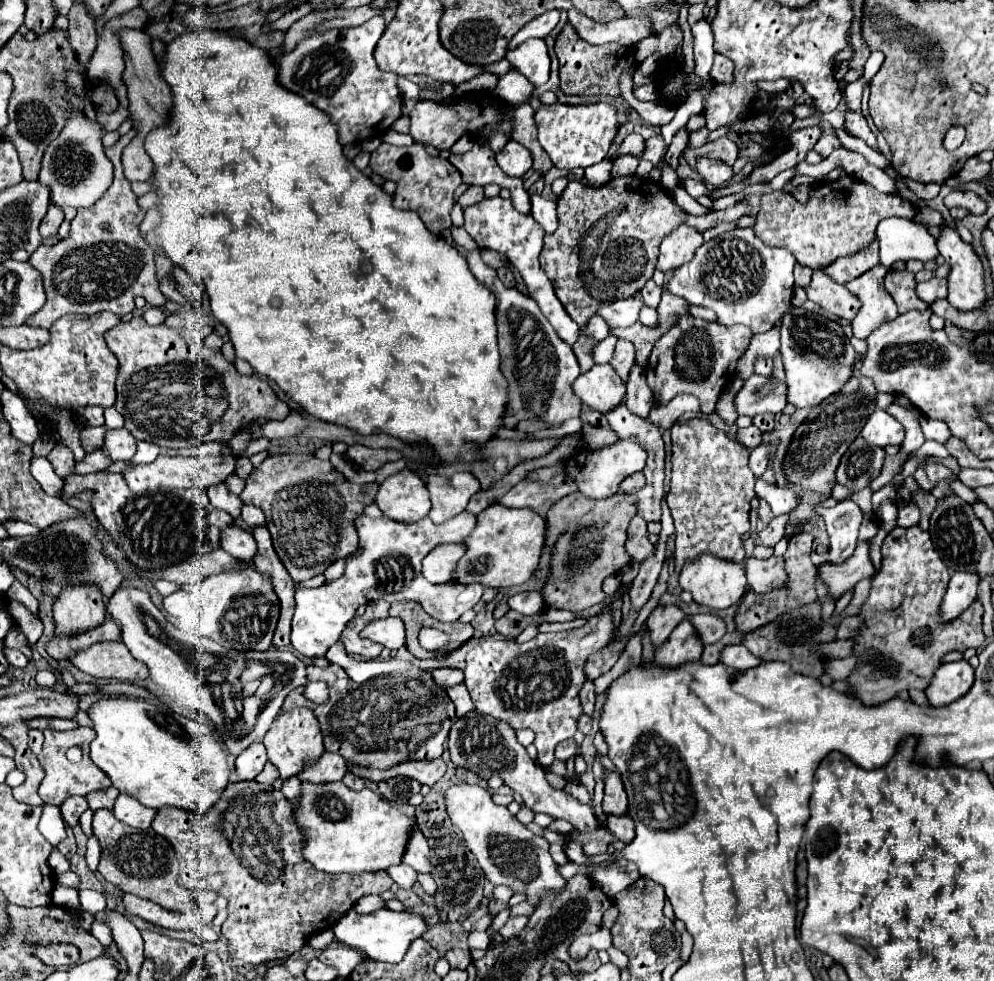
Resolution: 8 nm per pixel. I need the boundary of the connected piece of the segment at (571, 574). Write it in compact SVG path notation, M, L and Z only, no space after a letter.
M579 491L559 499L549 509L549 521L565 521L565 531L555 543L547 543L551 551L549 577L541 589L545 607L583 611L603 601L603 579L617 575L631 563L625 549L627 525L635 517L635 497L623 491L595 501L583 497Z

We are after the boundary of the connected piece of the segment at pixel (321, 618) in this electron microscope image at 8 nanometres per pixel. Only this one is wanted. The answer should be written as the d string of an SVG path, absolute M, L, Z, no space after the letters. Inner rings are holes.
M459 513L443 525L433 525L429 517L423 517L415 523L399 523L387 517L371 519L367 515L359 515L355 519L355 527L359 533L359 545L363 553L351 559L345 567L345 573L321 587L309 589L299 587L295 593L295 615L293 615L293 631L291 645L305 657L323 657L327 649L337 643L345 623L355 617L359 605L385 599L389 603L395 601L415 601L419 603L433 619L437 621L457 621L465 611L469 611L483 595L483 585L479 583L442 583L431 585L421 575L423 557L439 543L459 543L463 541L477 523L477 515ZM379 571L385 571L385 581Z

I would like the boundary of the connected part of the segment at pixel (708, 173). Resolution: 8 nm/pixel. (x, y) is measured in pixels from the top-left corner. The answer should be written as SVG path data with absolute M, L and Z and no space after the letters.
M699 157L697 159L697 173L701 175L701 179L713 187L721 185L723 181L731 179L735 173L729 165L725 165L723 161L719 159L707 159L707 157Z

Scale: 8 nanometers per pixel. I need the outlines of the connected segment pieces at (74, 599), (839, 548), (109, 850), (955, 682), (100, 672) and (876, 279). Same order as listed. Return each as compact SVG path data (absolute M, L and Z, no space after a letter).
M75 585L61 591L53 605L55 637L79 635L93 627L99 627L107 617L101 591L97 587Z
M851 499L839 501L831 509L823 507L819 513L825 519L825 527L827 527L829 541L831 541L831 549L827 551L825 557L821 557L821 561L841 563L855 549L863 513L861 513L859 505L855 501L851 501Z
M99 809L93 815L93 835L99 839L101 849L103 849L103 859L99 863L99 873L119 887L123 893L133 893L137 897L149 899L165 909L171 911L185 911L191 903L195 901L195 891L189 891L177 883L177 857L173 847L169 845L167 839L157 835L155 831L139 831L133 829L119 819L107 809Z
M963 659L957 663L945 663L937 669L931 685L927 687L929 703L935 707L947 707L955 699L967 695L969 687L973 685L973 667Z
M121 641L95 643L71 657L71 663L95 679L139 681L149 677L149 669L139 663Z
M875 265L871 271L865 271L845 285L861 301L859 315L851 321L853 335L859 339L865 339L875 327L893 321L899 315L893 297L883 287L885 275L887 269L883 265Z

